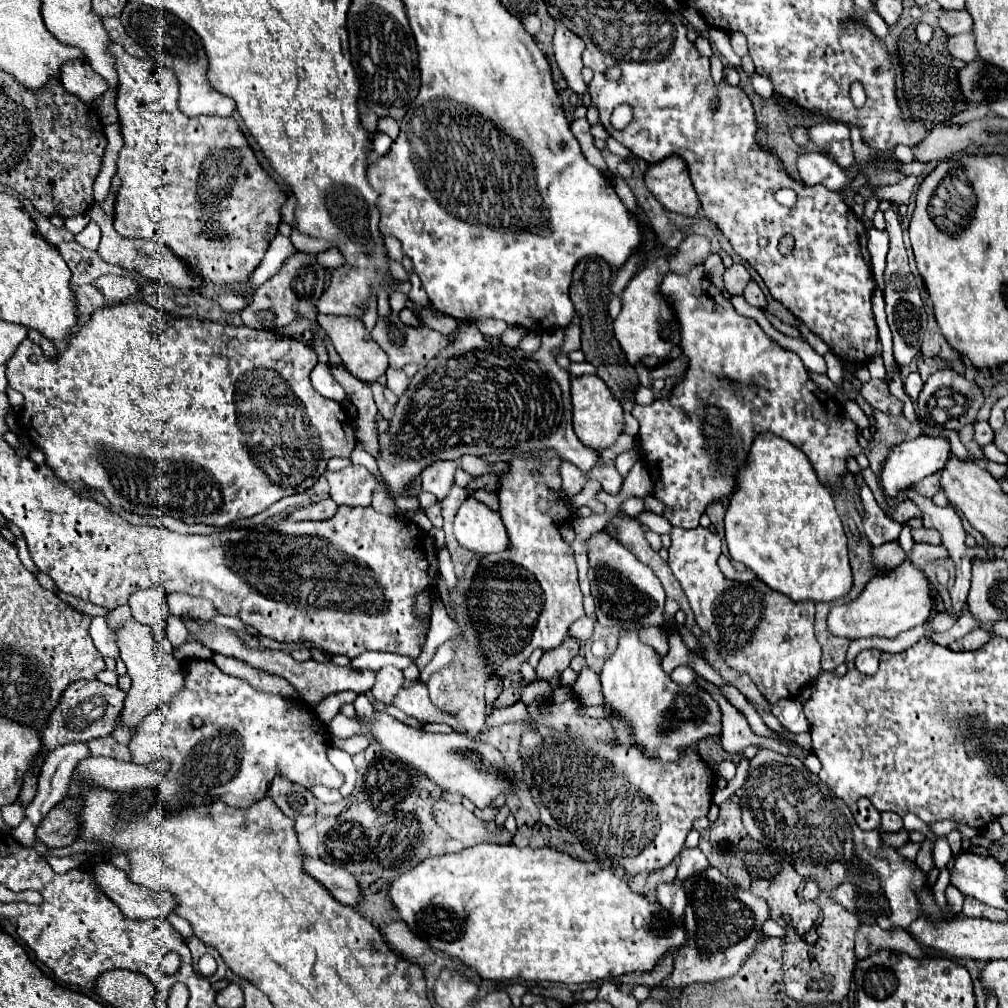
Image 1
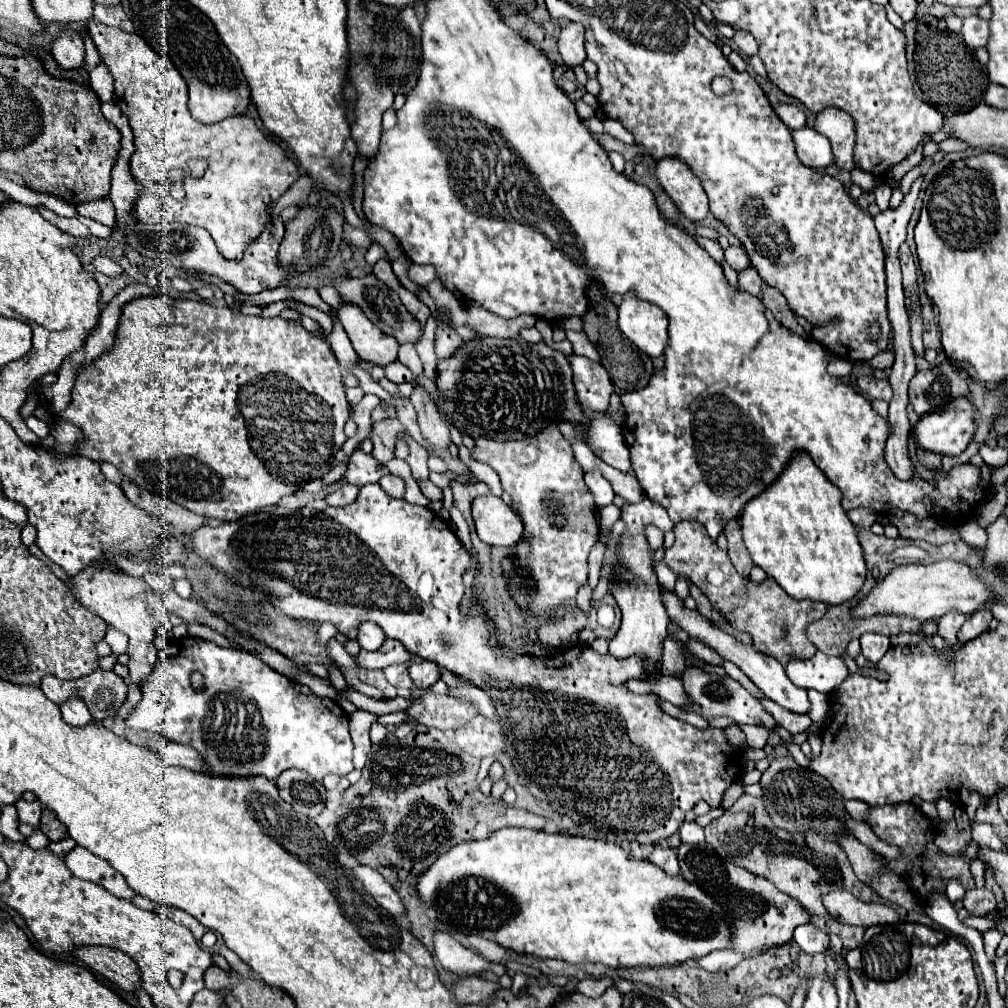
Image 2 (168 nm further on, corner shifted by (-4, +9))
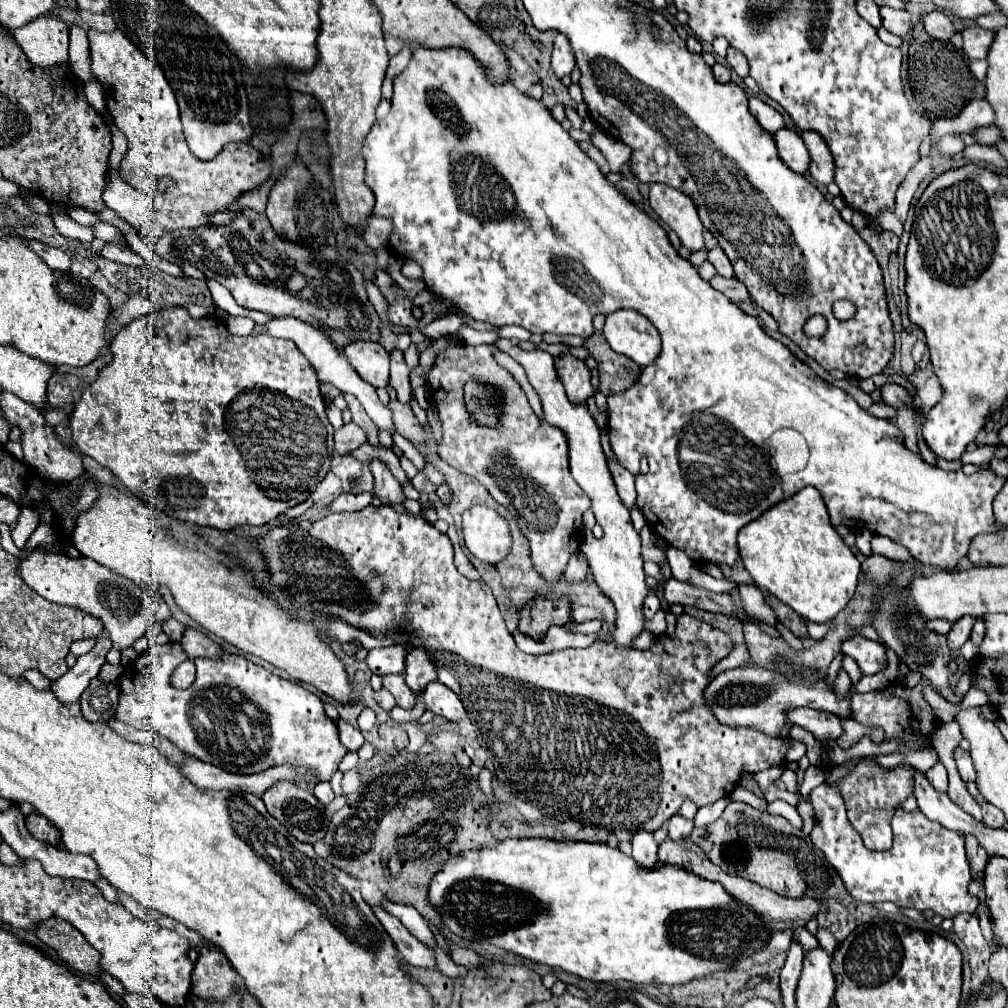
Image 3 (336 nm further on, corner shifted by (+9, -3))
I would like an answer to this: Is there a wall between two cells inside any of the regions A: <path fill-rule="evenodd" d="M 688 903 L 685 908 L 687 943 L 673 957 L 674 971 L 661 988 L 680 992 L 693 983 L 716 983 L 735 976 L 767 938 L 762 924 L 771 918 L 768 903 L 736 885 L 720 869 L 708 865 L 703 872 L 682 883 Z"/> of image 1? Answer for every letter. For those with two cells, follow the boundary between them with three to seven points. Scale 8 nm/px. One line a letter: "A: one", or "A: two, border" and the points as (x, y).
A: one

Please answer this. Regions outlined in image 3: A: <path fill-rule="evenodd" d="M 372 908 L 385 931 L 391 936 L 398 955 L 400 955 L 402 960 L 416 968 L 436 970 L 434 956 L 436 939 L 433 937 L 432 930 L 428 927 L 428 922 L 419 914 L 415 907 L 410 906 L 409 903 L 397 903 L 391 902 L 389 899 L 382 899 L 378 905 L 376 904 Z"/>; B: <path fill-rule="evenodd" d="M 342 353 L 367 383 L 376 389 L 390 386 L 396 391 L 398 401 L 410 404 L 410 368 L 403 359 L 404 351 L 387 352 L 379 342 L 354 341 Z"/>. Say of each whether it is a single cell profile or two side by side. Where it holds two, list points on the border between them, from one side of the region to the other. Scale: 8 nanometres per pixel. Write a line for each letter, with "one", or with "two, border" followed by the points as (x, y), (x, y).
A: two, border (378, 905), (392, 914), (420, 941), (433, 950)
B: two, border (389, 352), (389, 369), (389, 385)

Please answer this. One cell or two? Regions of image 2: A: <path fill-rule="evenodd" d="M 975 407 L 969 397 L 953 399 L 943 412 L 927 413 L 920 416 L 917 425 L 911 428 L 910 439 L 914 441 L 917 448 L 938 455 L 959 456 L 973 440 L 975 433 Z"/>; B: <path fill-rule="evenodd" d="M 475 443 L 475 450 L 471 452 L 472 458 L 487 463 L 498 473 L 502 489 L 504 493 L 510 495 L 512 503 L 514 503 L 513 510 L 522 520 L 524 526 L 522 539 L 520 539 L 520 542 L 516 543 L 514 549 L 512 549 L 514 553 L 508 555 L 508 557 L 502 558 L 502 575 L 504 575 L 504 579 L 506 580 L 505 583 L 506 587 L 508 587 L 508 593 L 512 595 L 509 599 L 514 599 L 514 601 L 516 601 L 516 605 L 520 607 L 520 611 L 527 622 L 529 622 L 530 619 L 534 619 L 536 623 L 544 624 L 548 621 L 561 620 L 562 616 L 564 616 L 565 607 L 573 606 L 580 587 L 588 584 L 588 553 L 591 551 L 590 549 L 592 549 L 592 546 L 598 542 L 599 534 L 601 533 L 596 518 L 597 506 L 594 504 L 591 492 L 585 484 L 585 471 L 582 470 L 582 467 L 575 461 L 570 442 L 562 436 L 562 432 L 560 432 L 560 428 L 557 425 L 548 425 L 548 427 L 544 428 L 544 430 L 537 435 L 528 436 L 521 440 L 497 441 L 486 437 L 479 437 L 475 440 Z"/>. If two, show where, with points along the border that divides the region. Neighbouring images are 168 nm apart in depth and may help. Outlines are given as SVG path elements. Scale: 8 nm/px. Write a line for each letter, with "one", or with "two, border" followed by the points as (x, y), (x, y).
A: one
B: one

